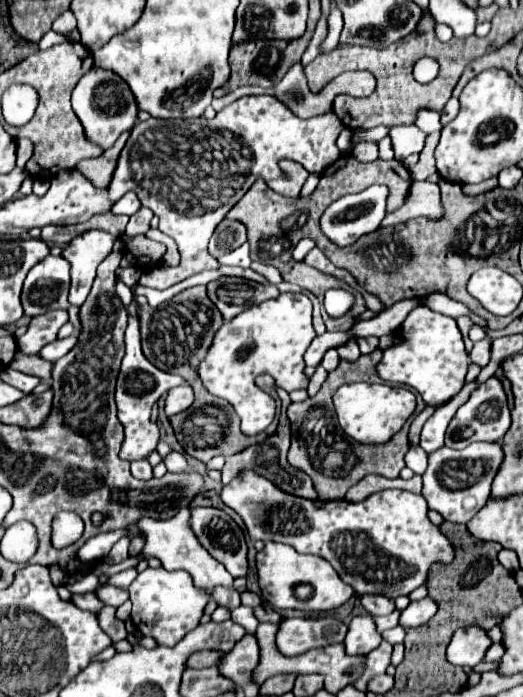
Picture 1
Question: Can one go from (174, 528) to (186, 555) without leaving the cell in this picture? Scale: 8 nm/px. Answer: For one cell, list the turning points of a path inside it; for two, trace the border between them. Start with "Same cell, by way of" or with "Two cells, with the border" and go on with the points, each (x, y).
Same cell, by way of (180, 542)

